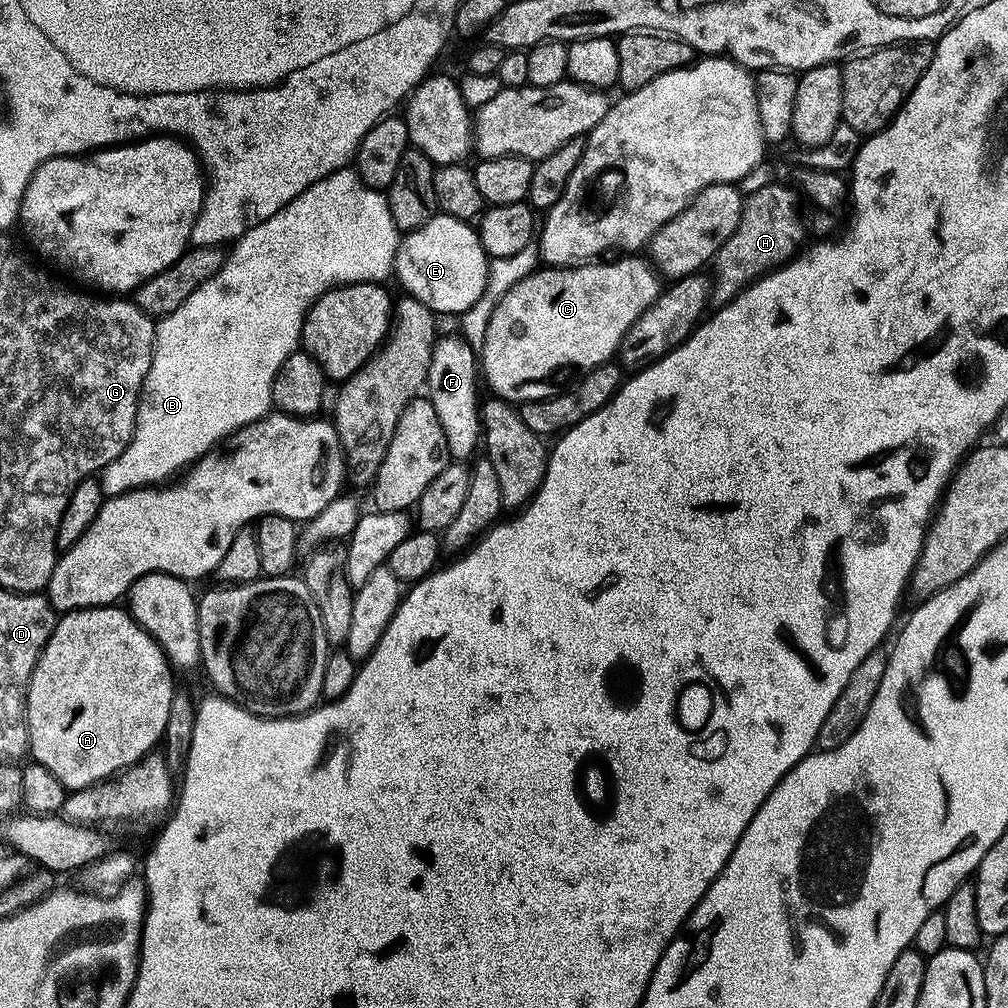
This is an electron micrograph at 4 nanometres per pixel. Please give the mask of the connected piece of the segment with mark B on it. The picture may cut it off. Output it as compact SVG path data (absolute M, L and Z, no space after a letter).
M355 170L335 172L328 180L320 180L306 194L294 198L290 206L283 208L274 218L254 226L243 238L237 240L221 272L206 282L176 313L159 321L156 330L156 359L152 362L152 373L144 384L144 395L140 402L140 413L136 419L136 435L132 437L132 445L111 466L104 469L99 482L104 488L105 497L121 496L127 492L137 492L140 488L155 488L164 486L173 478L192 467L197 460L209 455L217 446L236 435L241 428L256 424L273 411L272 395L274 382L278 378L278 370L286 366L286 358L293 356L301 347L304 338L304 323L308 312L318 300L334 288L343 288L346 284L384 284L393 279L396 270L396 255L400 249L402 233L396 228L394 218L391 217L388 197L383 192L376 192L367 188L360 181Z

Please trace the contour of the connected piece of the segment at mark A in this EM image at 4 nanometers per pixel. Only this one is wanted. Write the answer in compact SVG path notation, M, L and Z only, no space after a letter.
M120 606L87 608L81 612L70 612L61 615L56 621L54 634L50 638L50 642L34 670L34 678L28 691L28 729L30 730L28 742L30 745L30 756L35 763L46 766L46 770L50 770L50 774L54 774L54 778L58 778L58 782L62 782L62 786L68 789L69 793L92 788L96 784L101 784L119 776L136 764L142 763L144 759L161 747L162 741L167 734L171 704L178 693L176 680L172 677L174 669L168 663L164 653L160 651L159 646L156 645L155 640L140 629L140 625L132 617L131 611L124 609L123 612L122 609L123 607Z

